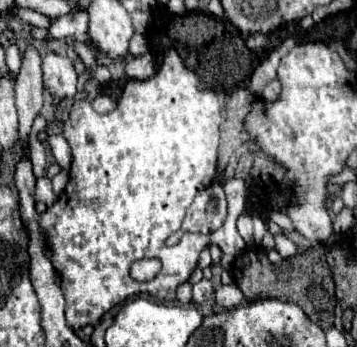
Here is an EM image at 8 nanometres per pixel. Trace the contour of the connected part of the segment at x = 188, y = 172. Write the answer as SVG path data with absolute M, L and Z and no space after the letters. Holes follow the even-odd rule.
M170 49L162 61L162 65L158 67L156 75L148 77L148 79L130 79L124 87L124 93L118 101L118 107L112 111L112 113L106 113L106 115L98 115L92 105L86 101L86 99L78 99L70 111L70 119L64 123L64 137L68 141L68 145L72 147L72 165L70 165L70 181L66 185L66 189L62 191L62 195L58 197L58 201L54 205L50 205L42 215L40 215L40 229L46 237L46 243L52 251L52 265L56 269L56 273L60 275L60 281L62 281L62 291L64 291L64 297L66 297L66 319L68 319L68 325L72 329L80 329L80 327L86 327L86 325L94 325L98 323L98 319L110 311L114 305L126 301L128 297L134 297L134 295L140 295L140 293L148 293L156 299L162 299L162 301L174 301L176 299L176 287L180 283L186 283L190 273L196 269L198 265L198 257L200 257L200 251L206 249L210 245L210 239L208 235L202 235L202 233L184 233L182 239L178 241L178 245L174 247L166 247L164 241L166 237L170 237L172 233L176 233L182 225L182 219L186 215L186 209L192 205L194 197L204 191L212 179L216 177L216 159L218 159L218 133L220 133L220 123L222 123L222 107L220 107L220 101L216 97L214 91L210 89L200 89L198 87L198 77L194 71L186 69L184 61L180 59L180 55ZM138 259L160 259L162 261L162 269L160 273L152 279L152 281L134 281L130 277L130 265Z

